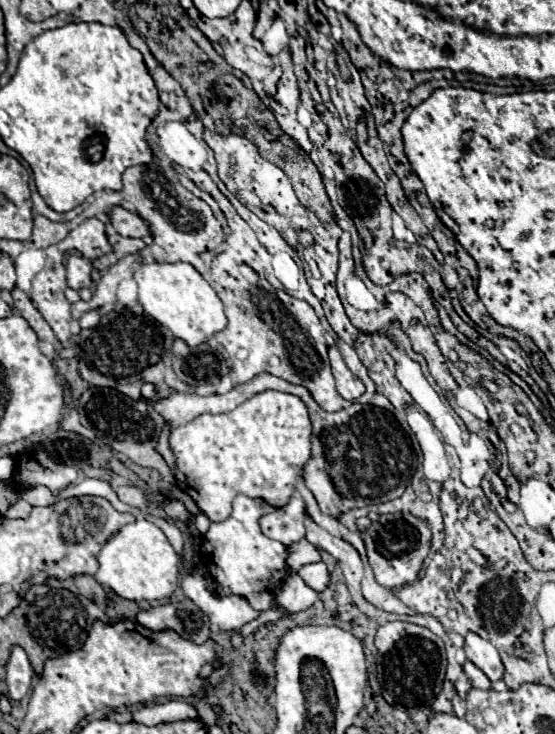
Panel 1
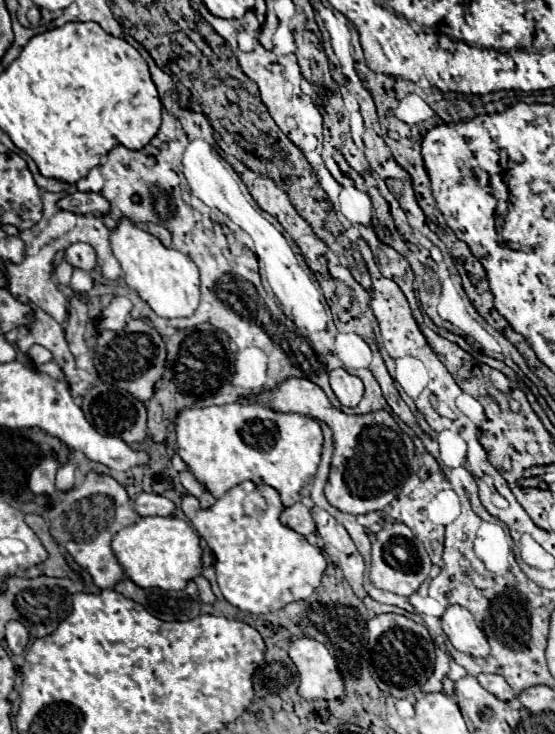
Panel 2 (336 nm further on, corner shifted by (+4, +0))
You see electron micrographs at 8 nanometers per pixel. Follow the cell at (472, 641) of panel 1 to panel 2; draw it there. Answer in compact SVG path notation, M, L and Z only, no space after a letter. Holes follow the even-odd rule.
M448 606L444 612L442 630L458 652L470 654L472 658L486 658L490 654L490 646L486 634L476 626L472 614L462 606Z

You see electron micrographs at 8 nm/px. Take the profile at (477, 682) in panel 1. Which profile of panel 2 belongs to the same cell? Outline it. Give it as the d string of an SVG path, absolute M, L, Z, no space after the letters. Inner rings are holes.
M478 674L476 680L480 682L482 688L486 688L490 694L494 694L494 696L500 698L500 700L512 700L512 698L514 698L512 688L510 688L508 682L506 682L502 676L498 676L498 674Z

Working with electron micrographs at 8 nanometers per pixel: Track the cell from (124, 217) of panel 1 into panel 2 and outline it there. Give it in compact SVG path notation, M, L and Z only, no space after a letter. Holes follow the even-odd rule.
M74 192L64 196L58 202L58 208L70 210L74 214L94 214L94 216L106 216L110 212L110 202L102 194L94 192Z

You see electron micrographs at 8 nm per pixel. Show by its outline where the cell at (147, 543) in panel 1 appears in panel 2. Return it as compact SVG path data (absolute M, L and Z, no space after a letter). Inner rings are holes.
M148 516L138 520L136 524L126 526L124 530L120 530L114 538L112 538L112 552L118 560L118 564L124 568L124 574L140 588L164 588L164 590L182 590L186 586L188 580L192 580L196 574L204 574L210 578L214 592L216 590L216 574L214 568L202 568L200 566L200 556L202 556L202 548L198 544L198 534L190 528L188 522L174 518L174 516Z

